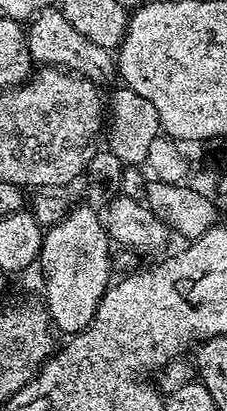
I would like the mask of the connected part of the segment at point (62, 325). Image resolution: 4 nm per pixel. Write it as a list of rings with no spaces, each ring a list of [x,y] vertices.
[[[89,207],[72,208],[59,223],[44,232],[37,265],[43,277],[43,303],[58,332],[81,333],[93,321],[98,303],[113,277],[109,248],[111,242],[104,222],[100,214]]]

